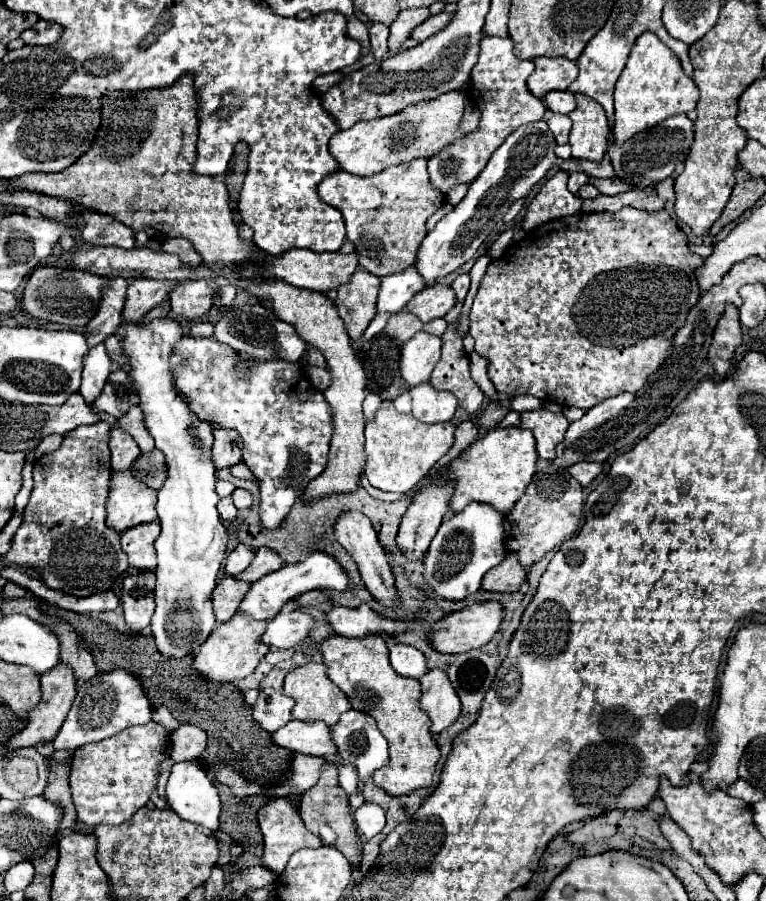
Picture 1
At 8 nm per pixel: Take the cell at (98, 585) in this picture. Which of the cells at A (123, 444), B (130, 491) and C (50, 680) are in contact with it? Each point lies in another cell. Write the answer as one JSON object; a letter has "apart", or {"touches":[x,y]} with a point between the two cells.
{"A":{"touches":[109,449]},"B":{"touches":[105,506]},"C":"apart"}

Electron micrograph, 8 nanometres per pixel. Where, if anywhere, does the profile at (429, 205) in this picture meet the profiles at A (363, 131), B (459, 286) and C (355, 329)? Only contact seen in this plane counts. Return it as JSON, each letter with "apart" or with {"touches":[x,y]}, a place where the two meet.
{"A":{"touches":[382,169]},"B":"apart","C":{"touches":[370,272]}}

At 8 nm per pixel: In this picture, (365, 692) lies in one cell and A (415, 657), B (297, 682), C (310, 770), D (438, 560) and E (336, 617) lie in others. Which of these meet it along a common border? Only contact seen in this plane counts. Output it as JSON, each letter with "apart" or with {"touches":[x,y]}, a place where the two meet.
{"A":{"touches":[395,671]},"B":{"touches":[337,685]},"C":"apart","D":"apart","E":{"touches":[363,636]}}

